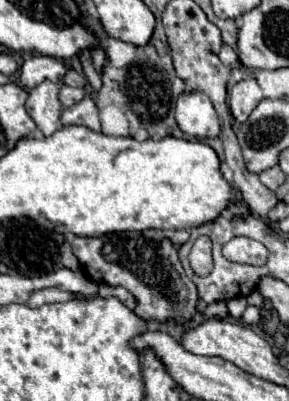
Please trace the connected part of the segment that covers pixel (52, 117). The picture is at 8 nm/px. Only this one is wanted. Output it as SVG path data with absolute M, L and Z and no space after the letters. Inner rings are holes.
M44 80L42 84L30 90L26 100L26 112L44 136L52 136L60 128L62 104L58 100L58 90L60 84Z

